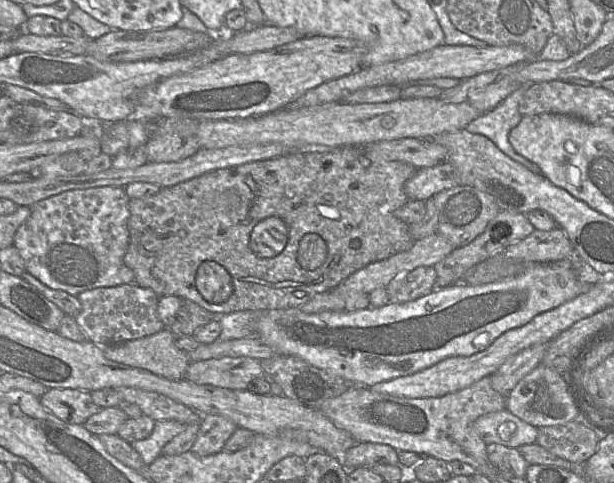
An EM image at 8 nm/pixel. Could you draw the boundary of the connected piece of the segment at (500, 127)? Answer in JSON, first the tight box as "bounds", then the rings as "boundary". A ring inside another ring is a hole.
{"bounds":[465,81,542,174],"boundary":[[[532,81],[522,84],[494,109],[481,114],[471,121],[465,129],[473,134],[486,136],[505,155],[524,165],[533,173],[542,174],[540,168],[536,164],[516,153],[508,140],[510,131],[519,124],[522,118],[518,110],[519,102],[524,92],[534,84],[535,83]]]}

